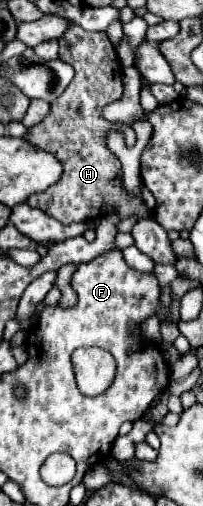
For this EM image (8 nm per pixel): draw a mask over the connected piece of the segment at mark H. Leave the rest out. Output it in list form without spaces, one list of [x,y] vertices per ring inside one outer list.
[[[71,23],[59,39],[59,59],[75,69],[75,77],[63,91],[63,95],[51,103],[45,121],[29,129],[25,141],[53,153],[63,165],[63,177],[47,191],[33,195],[29,199],[29,205],[41,209],[61,225],[95,221],[107,215],[109,209],[117,209],[123,217],[129,217],[133,213],[137,213],[141,219],[149,217],[149,209],[145,207],[143,199],[125,197],[121,163],[105,143],[99,143],[99,137],[105,139],[107,131],[111,131],[113,127],[101,117],[101,109],[107,103],[117,101],[123,93],[121,63],[117,59],[115,47],[105,33],[83,31],[83,27]]]

